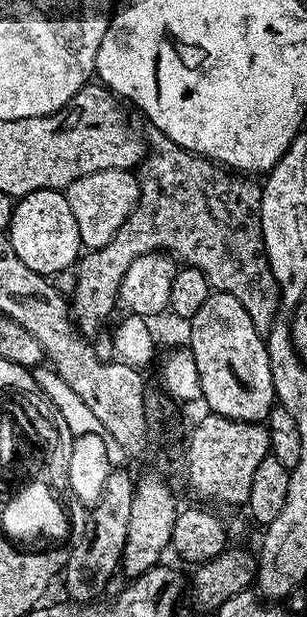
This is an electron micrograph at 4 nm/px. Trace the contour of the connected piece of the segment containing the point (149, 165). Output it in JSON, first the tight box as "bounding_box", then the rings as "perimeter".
{"bounding_box":[69,129,281,336],"perimeter":[[[151,129],[148,132],[145,139],[149,144],[150,157],[144,158],[137,168],[139,181],[137,205],[131,210],[131,216],[123,222],[121,229],[117,229],[117,233],[104,247],[88,250],[77,264],[79,276],[75,279],[75,296],[72,294],[69,299],[75,326],[85,336],[98,336],[102,332],[99,330],[103,327],[103,311],[109,310],[113,305],[116,306],[125,269],[129,269],[129,265],[133,265],[137,257],[161,251],[182,261],[188,267],[201,269],[201,273],[205,273],[215,291],[224,291],[237,297],[237,301],[245,305],[249,321],[253,321],[253,325],[260,333],[265,333],[275,323],[281,308],[279,286],[267,264],[261,233],[262,186],[251,180],[254,178],[221,167],[215,160],[208,159],[205,155],[194,155],[192,151],[186,151],[184,147],[169,141],[169,137],[165,137],[159,131]]]}

